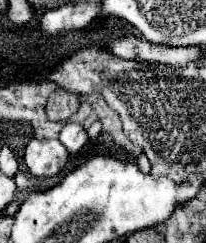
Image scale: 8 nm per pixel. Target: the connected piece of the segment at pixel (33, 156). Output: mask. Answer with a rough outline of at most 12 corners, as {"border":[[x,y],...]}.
{"border":[[31,139],[25,164],[33,176],[55,176],[69,152],[58,139]]}

